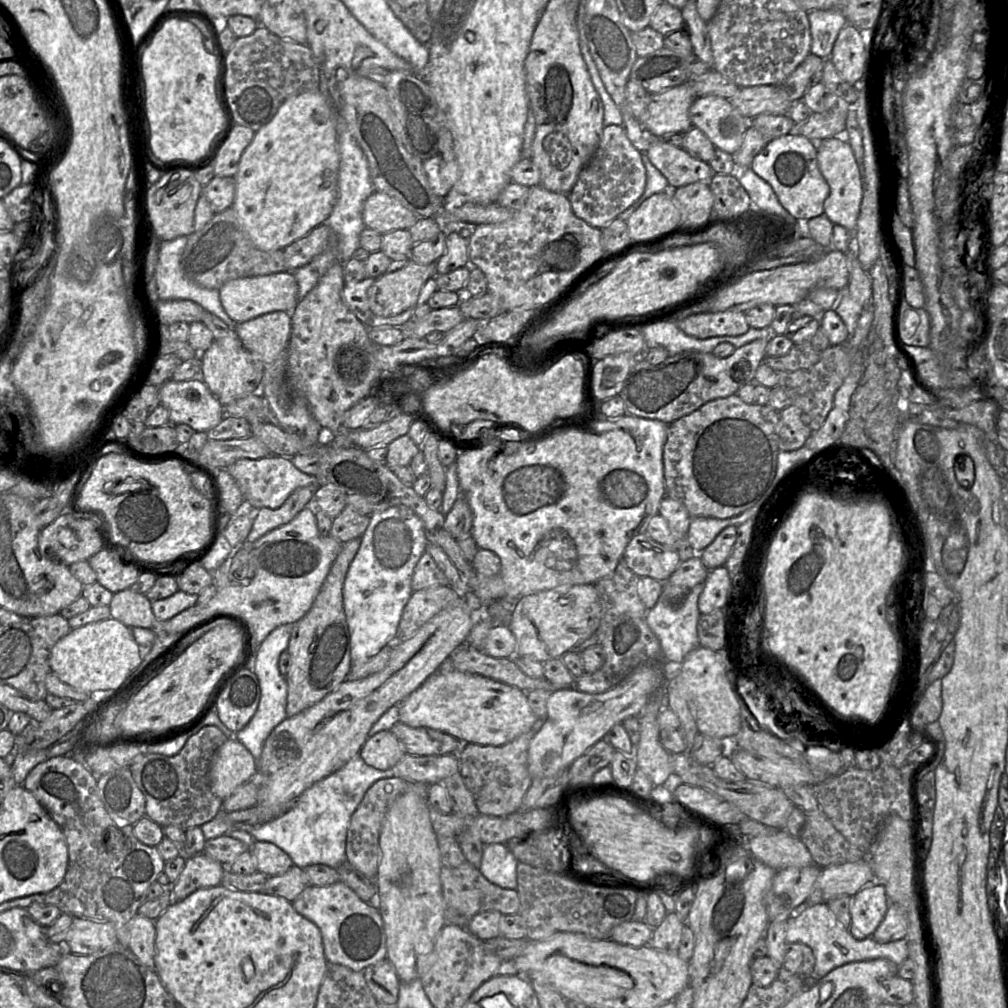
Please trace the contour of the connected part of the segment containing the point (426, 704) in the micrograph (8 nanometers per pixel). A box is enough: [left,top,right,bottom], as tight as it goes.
[398,659,537,746]

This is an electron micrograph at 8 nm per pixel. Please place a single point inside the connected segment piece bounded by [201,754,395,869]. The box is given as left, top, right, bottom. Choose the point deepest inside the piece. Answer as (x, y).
(313, 831)

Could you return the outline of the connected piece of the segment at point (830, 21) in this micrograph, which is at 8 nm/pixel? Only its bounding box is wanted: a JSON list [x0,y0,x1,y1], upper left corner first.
[807,10,848,59]

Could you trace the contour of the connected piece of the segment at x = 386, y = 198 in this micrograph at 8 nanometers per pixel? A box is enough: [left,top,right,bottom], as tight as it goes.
[362,191,419,234]

